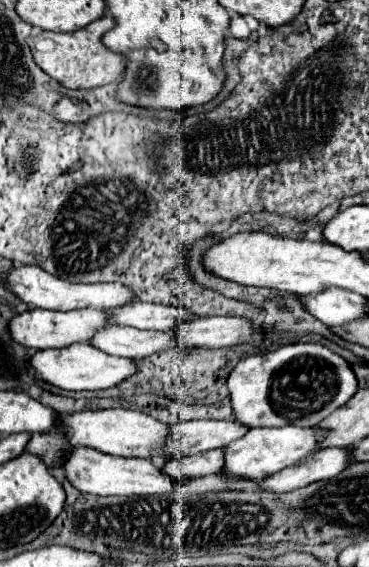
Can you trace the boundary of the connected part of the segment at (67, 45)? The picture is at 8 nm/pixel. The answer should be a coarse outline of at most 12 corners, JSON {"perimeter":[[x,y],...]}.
{"perimeter":[[112,16],[68,34],[34,28],[36,64],[68,88],[118,82],[126,58],[102,36]]}

